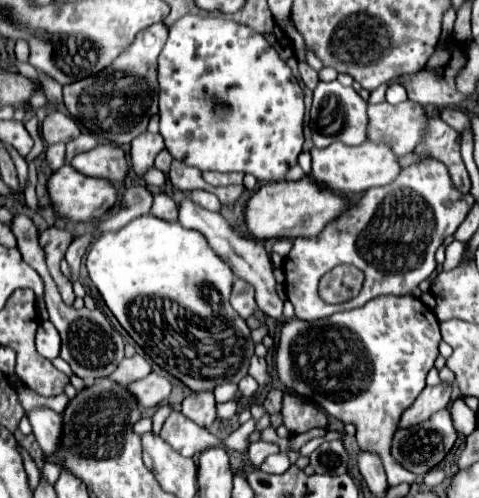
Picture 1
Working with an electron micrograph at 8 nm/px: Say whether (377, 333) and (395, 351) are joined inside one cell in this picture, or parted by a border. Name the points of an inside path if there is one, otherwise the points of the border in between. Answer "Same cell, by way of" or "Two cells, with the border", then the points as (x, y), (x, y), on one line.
Same cell, by way of (367, 334), (379, 347)

